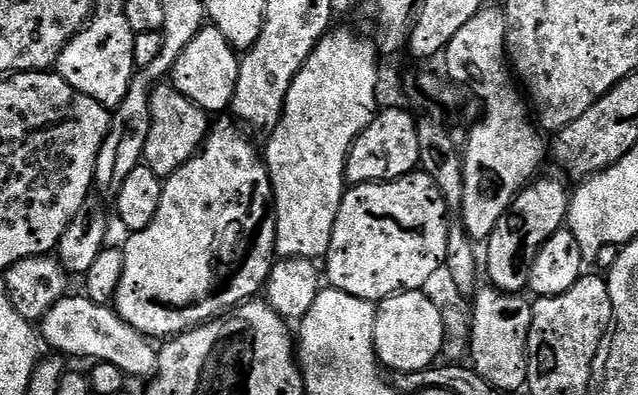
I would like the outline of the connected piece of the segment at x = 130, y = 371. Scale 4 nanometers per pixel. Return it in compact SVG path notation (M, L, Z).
M83 294L63 296L39 321L38 332L43 343L48 344L53 353L61 357L85 356L88 362L99 362L118 366L125 377L144 376L151 378L156 374L158 348L149 337L143 336L134 326L122 322L115 307L90 302Z

